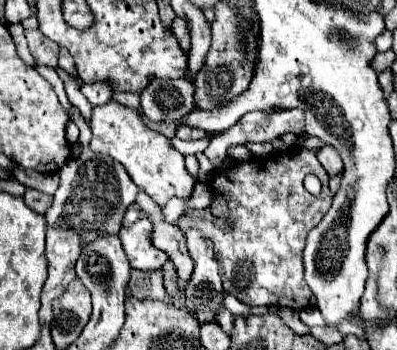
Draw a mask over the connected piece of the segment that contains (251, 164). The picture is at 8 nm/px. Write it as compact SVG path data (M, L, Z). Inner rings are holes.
M295 147L275 157L255 157L251 161L237 161L233 167L219 169L211 177L213 179L209 181L209 185L213 189L213 195L223 195L223 197L213 199L211 211L215 217L225 219L231 229L221 229L213 221L193 221L193 219L179 219L177 225L181 231L197 229L203 233L203 237L207 237L213 243L215 259L219 261L219 265L223 265L221 279L227 293L237 297L241 303L253 305L253 307L287 307L289 305L295 311L313 307L315 297L303 279L301 253L305 247L307 233L323 219L333 199L333 193L329 189L329 175L327 171L323 171L321 163L317 161L315 151L303 151ZM309 173L321 179L323 189L319 195L311 195L303 187L303 179Z

